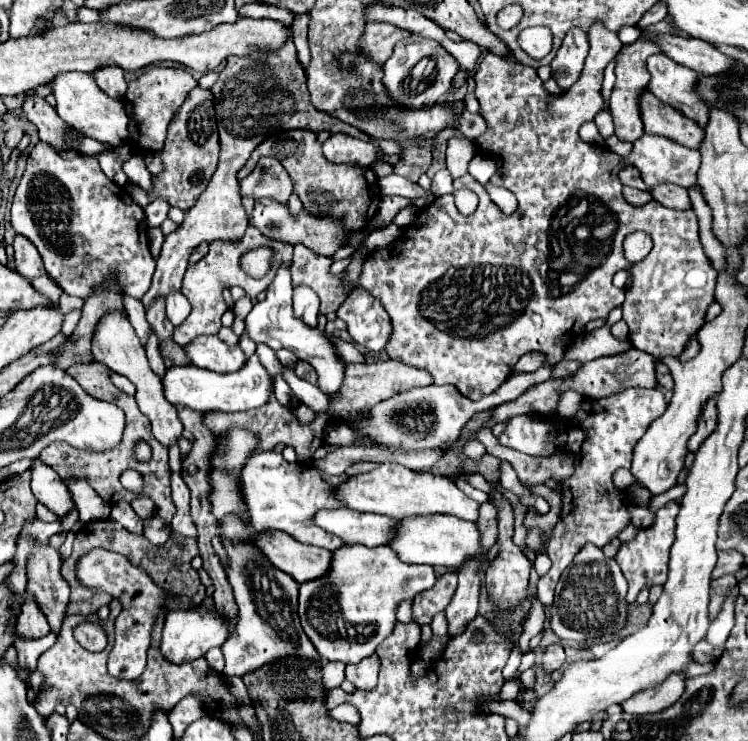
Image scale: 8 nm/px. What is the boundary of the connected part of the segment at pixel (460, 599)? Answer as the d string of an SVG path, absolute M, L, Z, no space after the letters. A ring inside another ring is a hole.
M462 566L458 574L458 588L452 596L452 602L446 606L444 614L448 620L448 636L454 638L462 634L470 620L476 618L480 594L478 566Z

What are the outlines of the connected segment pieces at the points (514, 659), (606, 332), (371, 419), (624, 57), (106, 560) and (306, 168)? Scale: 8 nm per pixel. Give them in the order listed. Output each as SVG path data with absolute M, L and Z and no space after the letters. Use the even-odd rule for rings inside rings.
M514 648L512 654L510 654L510 658L508 658L508 662L506 662L506 666L504 666L504 678L506 678L506 680L510 680L512 674L518 670L518 666L520 666L520 658L522 658L520 648Z
M608 320L608 324L604 328L596 328L588 334L584 334L578 342L574 342L574 346L570 346L570 350L566 352L566 360L578 360L578 362L588 362L588 360L596 360L602 356L612 356L612 354L620 354L632 348L630 340L616 340L610 334L610 324L612 320Z
M540 366L534 374L516 374L510 376L500 390L496 390L490 396L480 398L478 402L462 396L458 390L454 390L454 386L426 386L426 388L414 388L408 392L400 392L394 394L388 400L382 400L380 404L372 406L370 410L358 412L356 418L352 418L350 426L354 428L354 432L358 434L358 438L368 438L370 442L374 442L376 446L388 446L394 450L442 450L444 454L460 440L462 436L462 428L466 426L466 422L480 410L492 410L496 406L500 406L502 402L514 400L520 394L524 394L530 386L534 386L536 382L544 382L550 378L552 368L548 366Z
M640 38L636 44L626 46L620 50L618 66L616 66L616 84L612 90L610 98L610 114L614 116L614 126L616 126L616 136L624 142L634 142L640 136L644 136L644 124L640 118L640 96L648 90L650 84L650 74L646 70L646 58L652 54L662 54L662 48L646 38Z
M96 548L80 558L76 576L84 586L104 590L112 594L116 600L120 600L122 606L126 606L126 610L118 616L116 622L116 644L108 658L108 672L114 678L126 678L126 680L138 678L146 666L146 650L150 646L150 630L154 624L154 614L158 614L158 610L164 610L166 600L170 598L166 596L164 590L154 586L152 578L146 572L132 566L122 554L108 552L102 548Z
M286 130L280 134L268 136L252 152L250 160L240 170L240 180L246 178L254 170L256 162L262 156L274 156L276 160L282 162L282 166L288 170L288 174L294 182L294 192L300 196L304 208L310 210L312 214L338 218L350 230L362 230L374 218L378 204L380 204L380 186L378 186L376 174L372 178L370 168L364 168L358 164L328 162L322 154L322 144L318 142L318 138L312 130Z

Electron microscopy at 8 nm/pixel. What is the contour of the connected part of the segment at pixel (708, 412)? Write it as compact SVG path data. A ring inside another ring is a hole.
M710 400L706 406L704 406L704 412L702 412L702 418L698 422L698 430L696 434L690 438L688 442L688 448L692 454L698 452L700 444L716 430L716 424L718 424L718 410L716 410L716 402Z

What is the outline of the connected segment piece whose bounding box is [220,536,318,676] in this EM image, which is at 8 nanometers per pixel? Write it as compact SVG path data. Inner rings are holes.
M222 536L220 540L228 554L226 578L234 590L240 610L236 630L222 644L226 660L224 672L230 676L244 676L246 672L252 672L282 656L302 656L318 662L314 644L298 624L298 582L294 582L294 578L286 572L274 568L250 538L240 538L238 542L238 538L230 540Z

